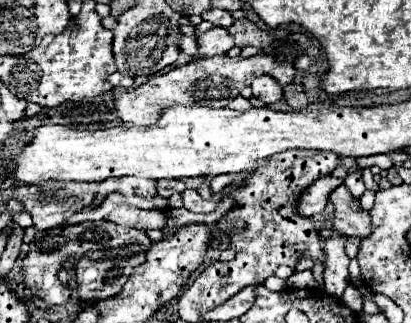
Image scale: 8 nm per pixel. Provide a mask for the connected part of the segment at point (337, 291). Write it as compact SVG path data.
M335 232L325 242L323 250L325 250L325 272L323 272L325 292L333 298L341 298L341 294L349 282L349 274L347 274L349 258L345 254L345 236Z

